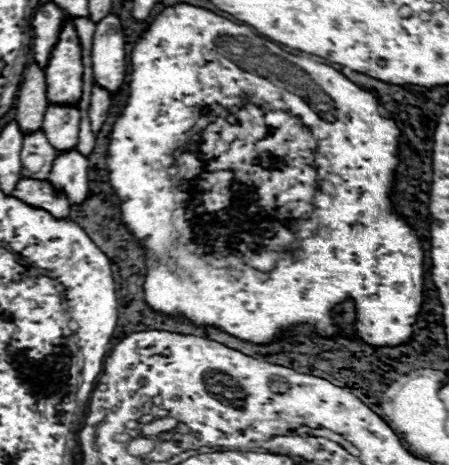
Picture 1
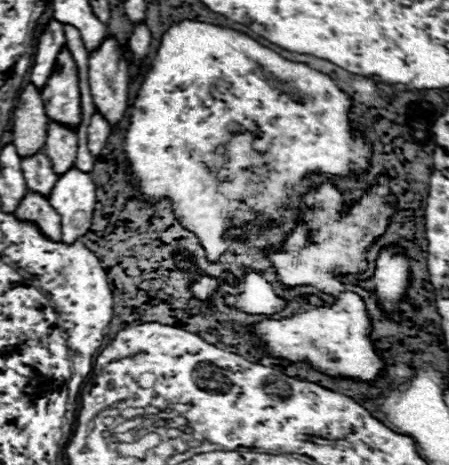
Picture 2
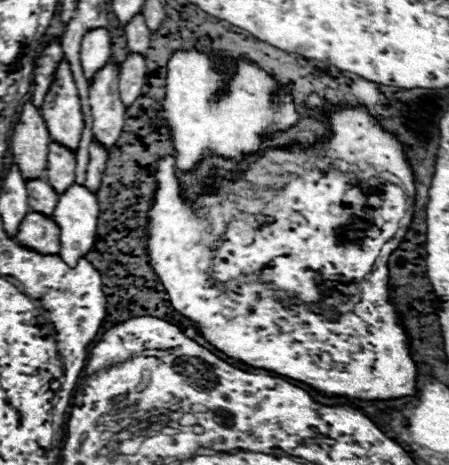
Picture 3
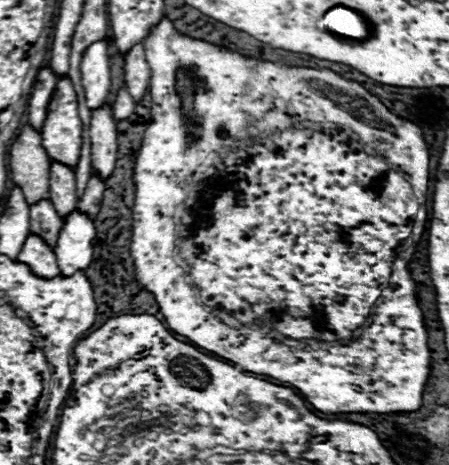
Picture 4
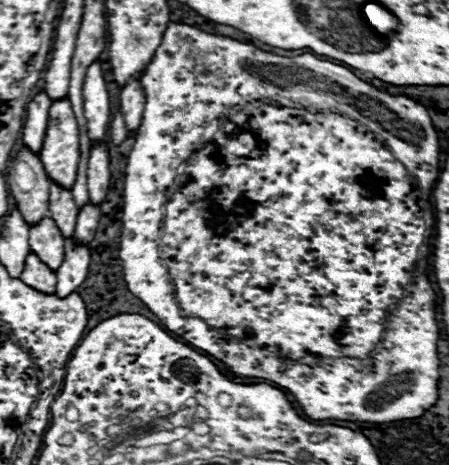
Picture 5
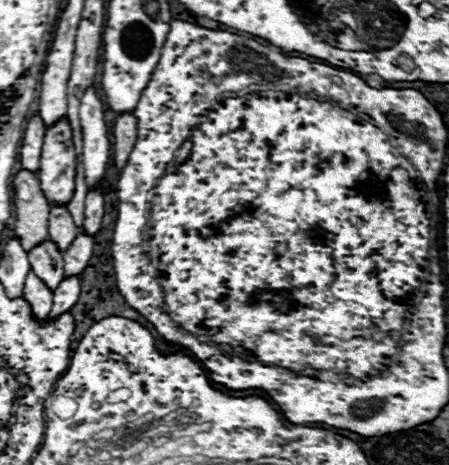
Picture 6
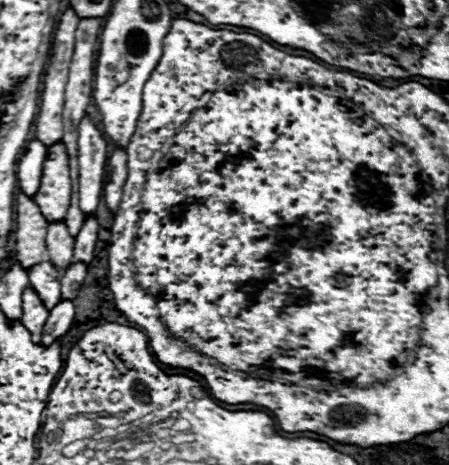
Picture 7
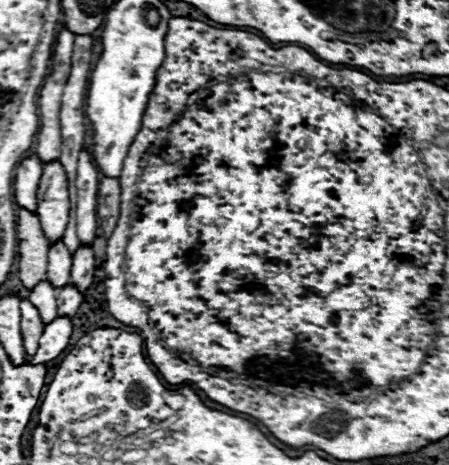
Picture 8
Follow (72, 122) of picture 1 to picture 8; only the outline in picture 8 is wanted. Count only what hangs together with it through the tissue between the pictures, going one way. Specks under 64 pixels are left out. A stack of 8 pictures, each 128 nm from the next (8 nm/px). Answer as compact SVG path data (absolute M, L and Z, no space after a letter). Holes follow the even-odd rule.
M62 240L50 244L48 252L48 280L52 286L60 288L70 282L70 266L72 266L72 256L68 248L64 246Z

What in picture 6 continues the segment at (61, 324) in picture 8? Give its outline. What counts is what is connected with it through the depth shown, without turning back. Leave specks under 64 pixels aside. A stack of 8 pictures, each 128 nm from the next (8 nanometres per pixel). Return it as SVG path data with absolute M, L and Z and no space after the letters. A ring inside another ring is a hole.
M80 276L62 278L62 282L58 284L58 288L54 292L54 306L52 306L52 312L50 312L52 318L56 314L62 314L64 310L70 310L76 304L76 300L80 296L80 286L82 286Z

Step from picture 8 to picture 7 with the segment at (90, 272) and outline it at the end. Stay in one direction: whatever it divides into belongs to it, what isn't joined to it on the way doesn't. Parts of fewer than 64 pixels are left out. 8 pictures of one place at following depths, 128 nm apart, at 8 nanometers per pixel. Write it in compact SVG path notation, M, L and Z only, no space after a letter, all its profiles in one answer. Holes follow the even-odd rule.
M90 214L78 236L76 236L76 246L74 246L74 260L82 260L82 262L92 262L92 256L94 256L94 246L96 246L96 240L98 240L98 218L96 214Z

